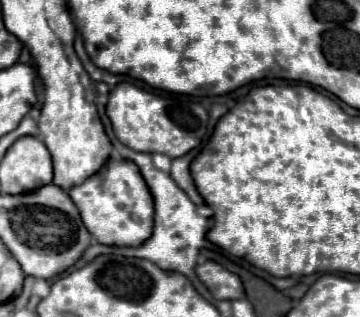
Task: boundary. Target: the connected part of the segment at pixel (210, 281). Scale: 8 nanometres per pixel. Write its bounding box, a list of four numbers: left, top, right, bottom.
[195,261,245,299]

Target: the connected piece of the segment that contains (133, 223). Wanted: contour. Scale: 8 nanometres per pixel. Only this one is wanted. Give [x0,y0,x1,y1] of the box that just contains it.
[69,159,153,245]

